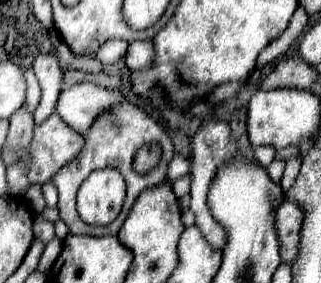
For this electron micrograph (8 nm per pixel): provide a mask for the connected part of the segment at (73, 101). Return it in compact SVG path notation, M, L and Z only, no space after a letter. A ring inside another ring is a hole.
M80 82L62 92L58 100L60 118L80 134L88 132L98 116L122 104L122 92L108 90L94 82Z

